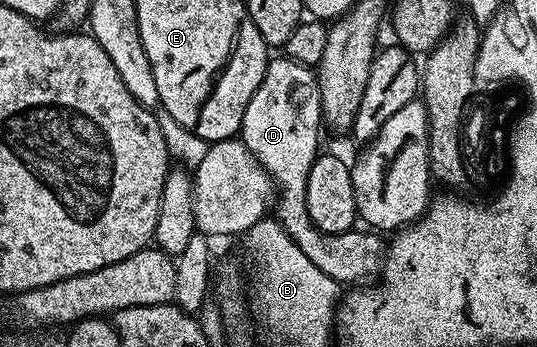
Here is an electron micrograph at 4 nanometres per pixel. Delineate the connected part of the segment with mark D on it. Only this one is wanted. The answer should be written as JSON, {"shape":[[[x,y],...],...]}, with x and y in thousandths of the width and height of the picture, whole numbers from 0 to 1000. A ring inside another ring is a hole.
{"shape":[[[505,167],[495,184],[484,256],[469,268],[469,291],[462,291],[462,314],[454,314],[447,380],[451,412],[510,519],[518,646],[544,695],[551,695],[551,706],[559,706],[574,752],[633,821],[674,821],[695,807],[711,778],[715,700],[704,692],[709,686],[689,660],[654,660],[631,677],[603,671],[585,646],[581,625],[574,625],[570,536],[574,499],[596,444],[592,386],[598,378],[603,378],[603,357],[590,213],[542,170]]]}

